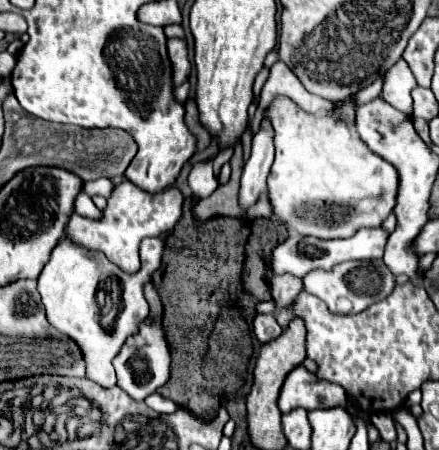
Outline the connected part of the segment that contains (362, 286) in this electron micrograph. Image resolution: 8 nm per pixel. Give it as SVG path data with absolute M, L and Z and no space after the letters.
M374 259L374 261L346 261L342 265L336 265L330 271L314 269L308 275L304 275L302 281L304 281L304 289L308 293L320 297L332 313L336 313L336 301L340 297L350 299L352 313L360 313L366 307L370 307L372 303L378 303L378 301L386 299L392 293L394 285L396 285L394 275L384 267L384 263L380 259Z

